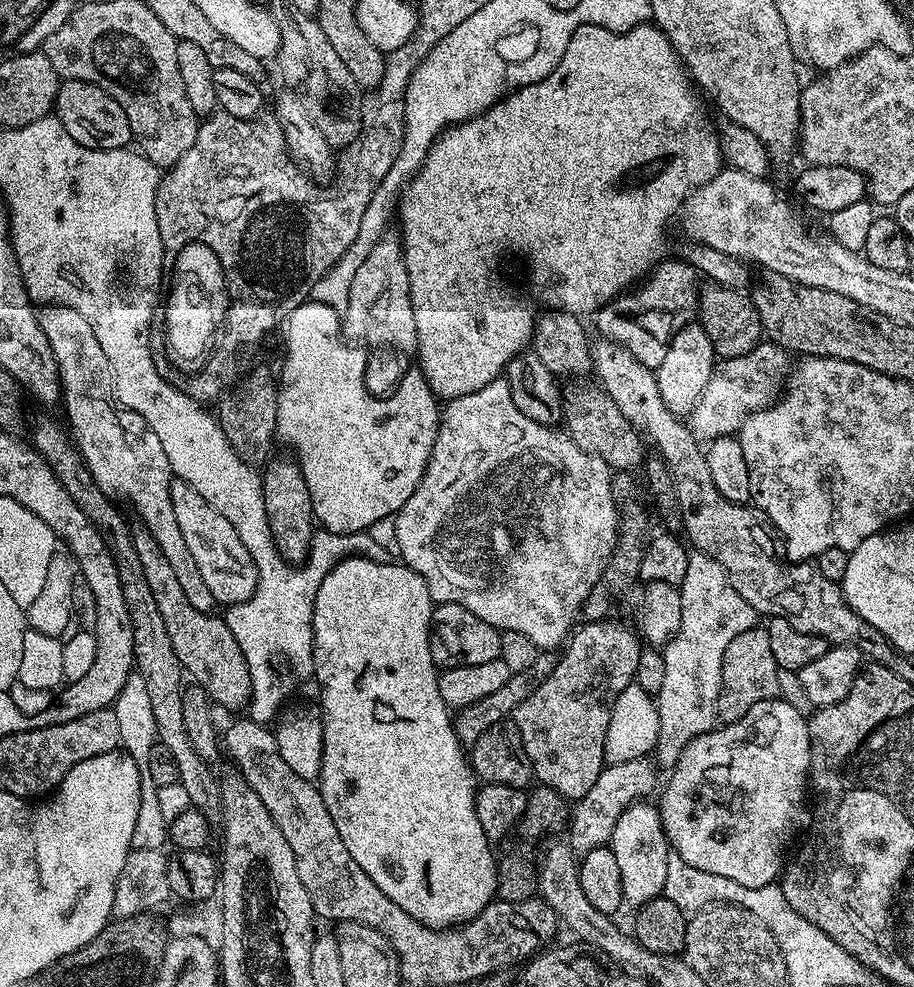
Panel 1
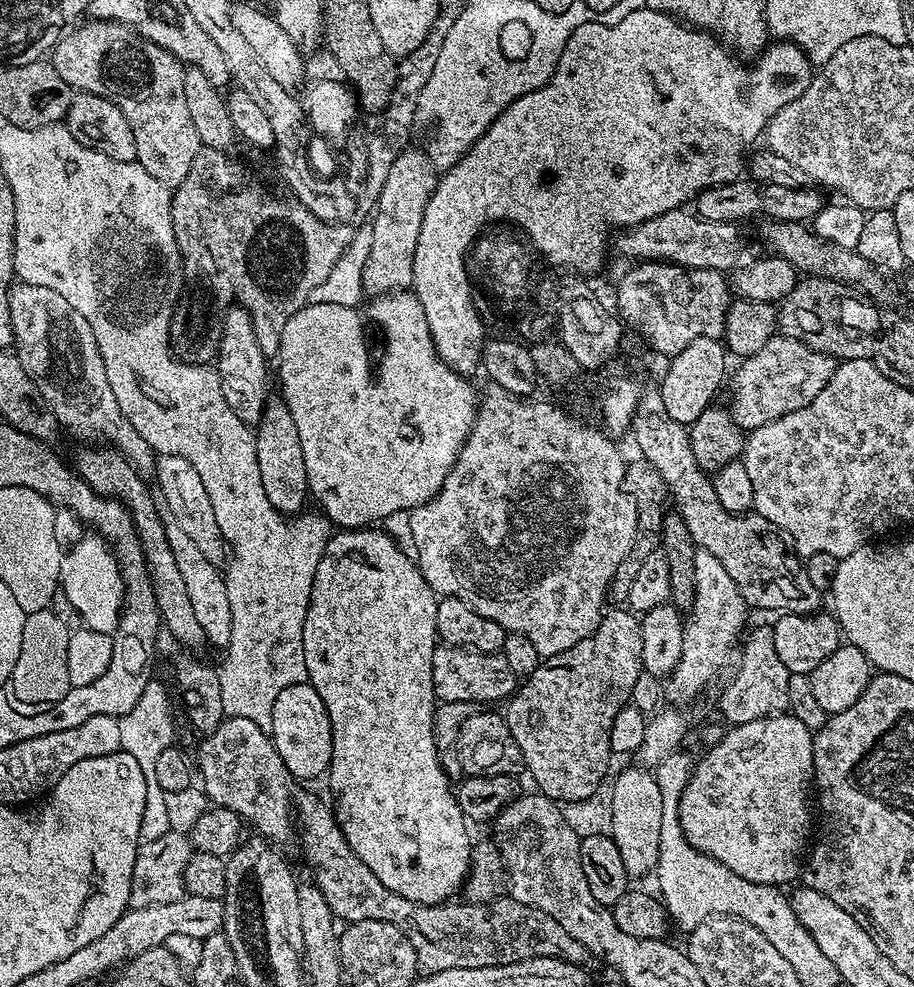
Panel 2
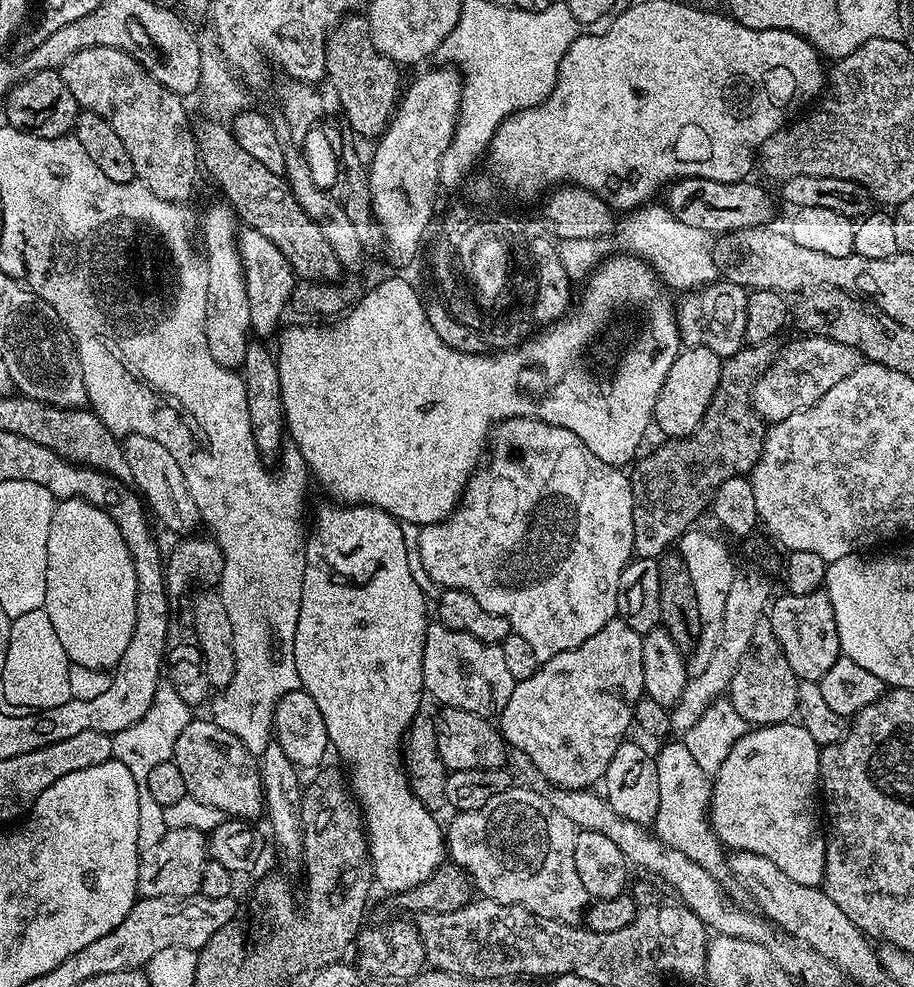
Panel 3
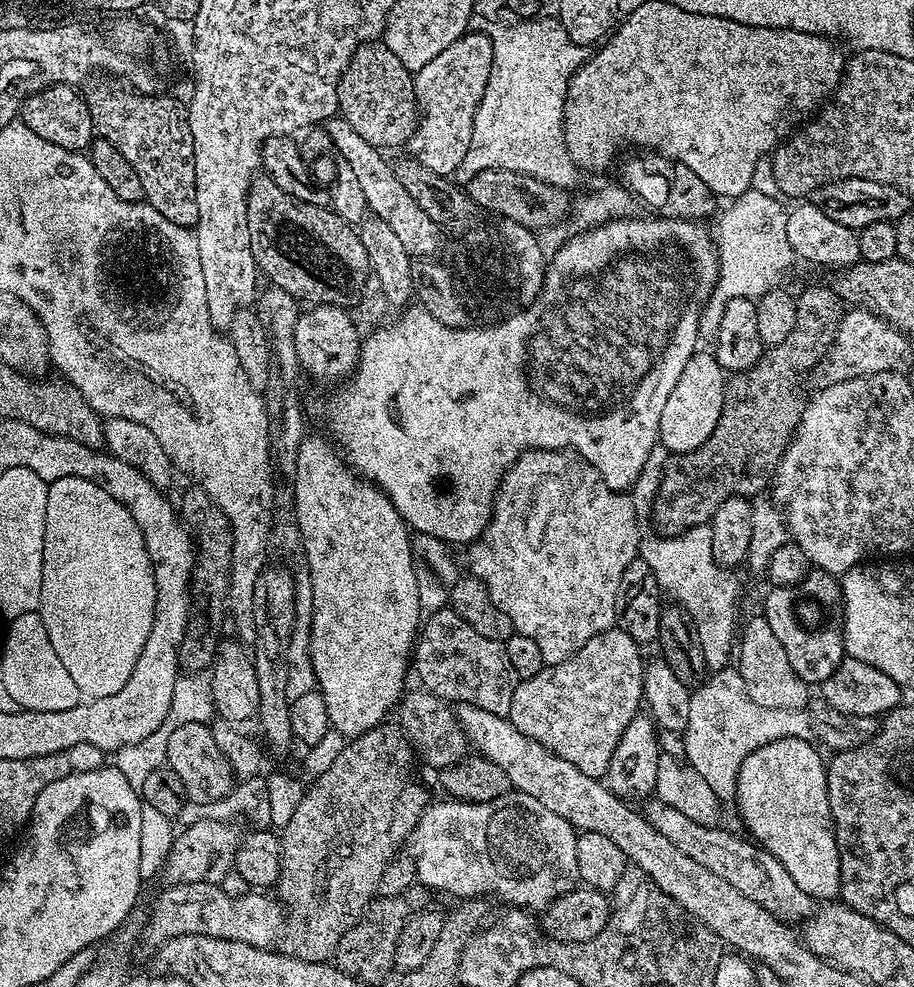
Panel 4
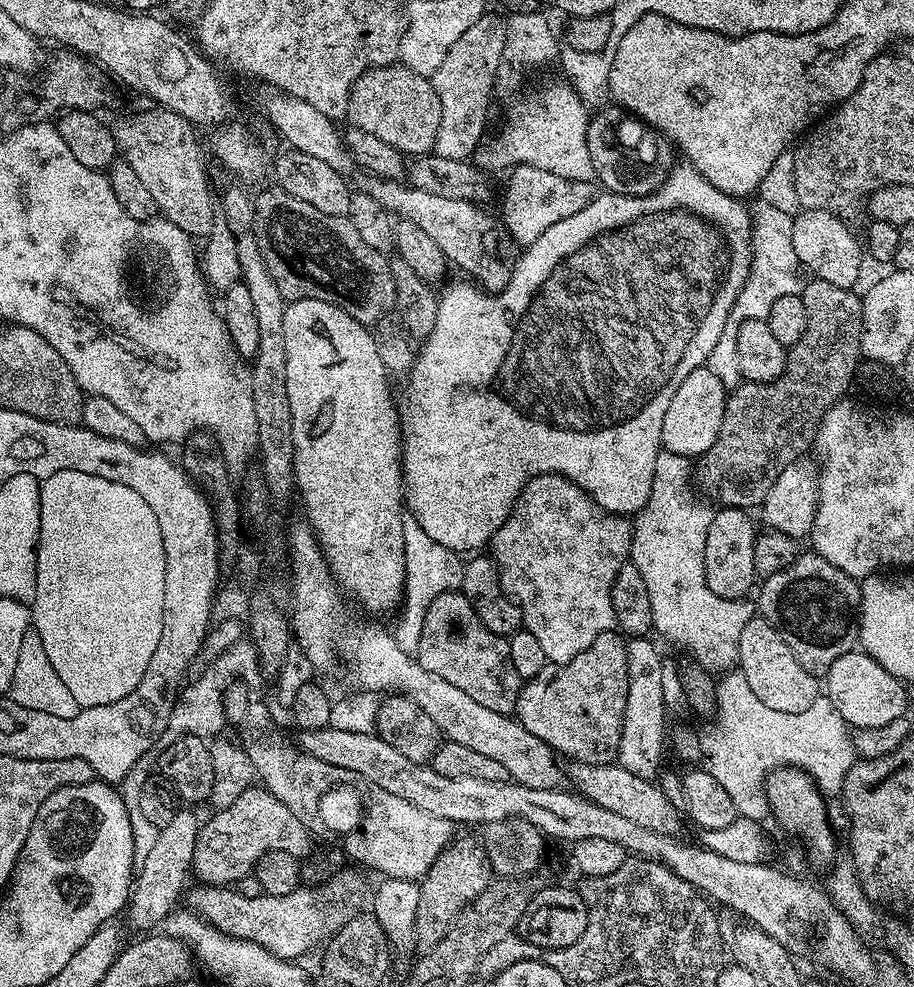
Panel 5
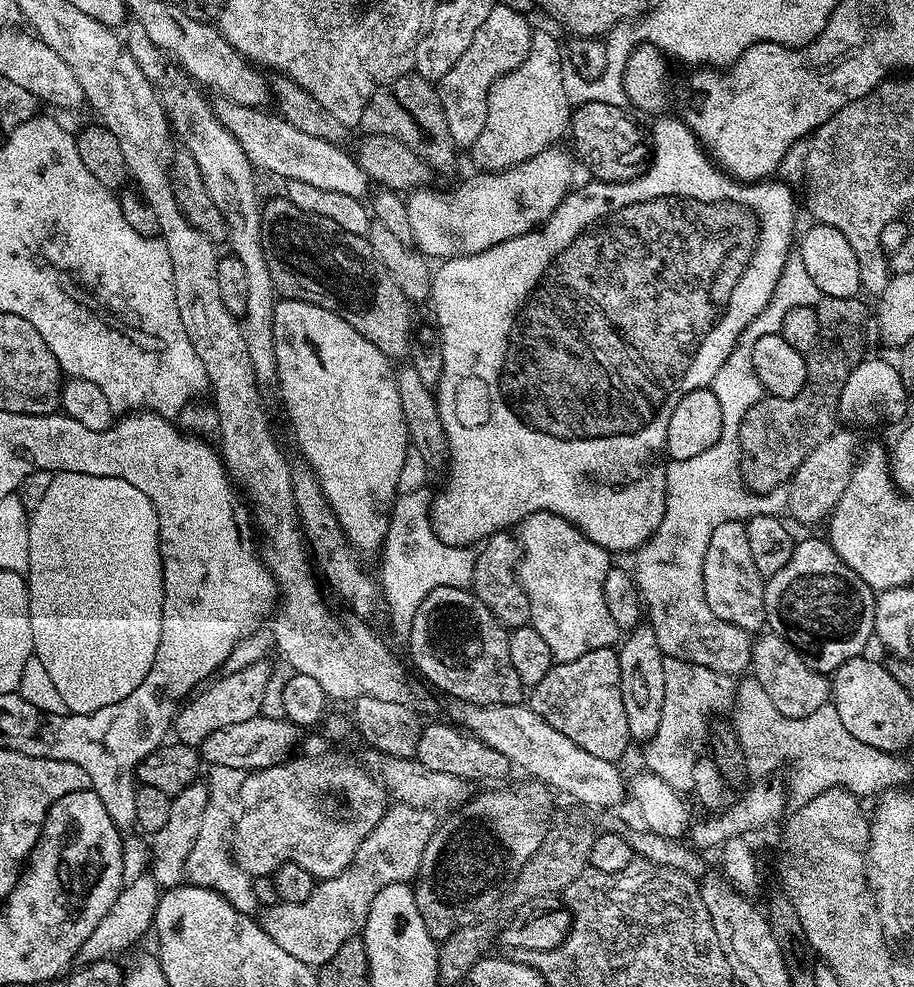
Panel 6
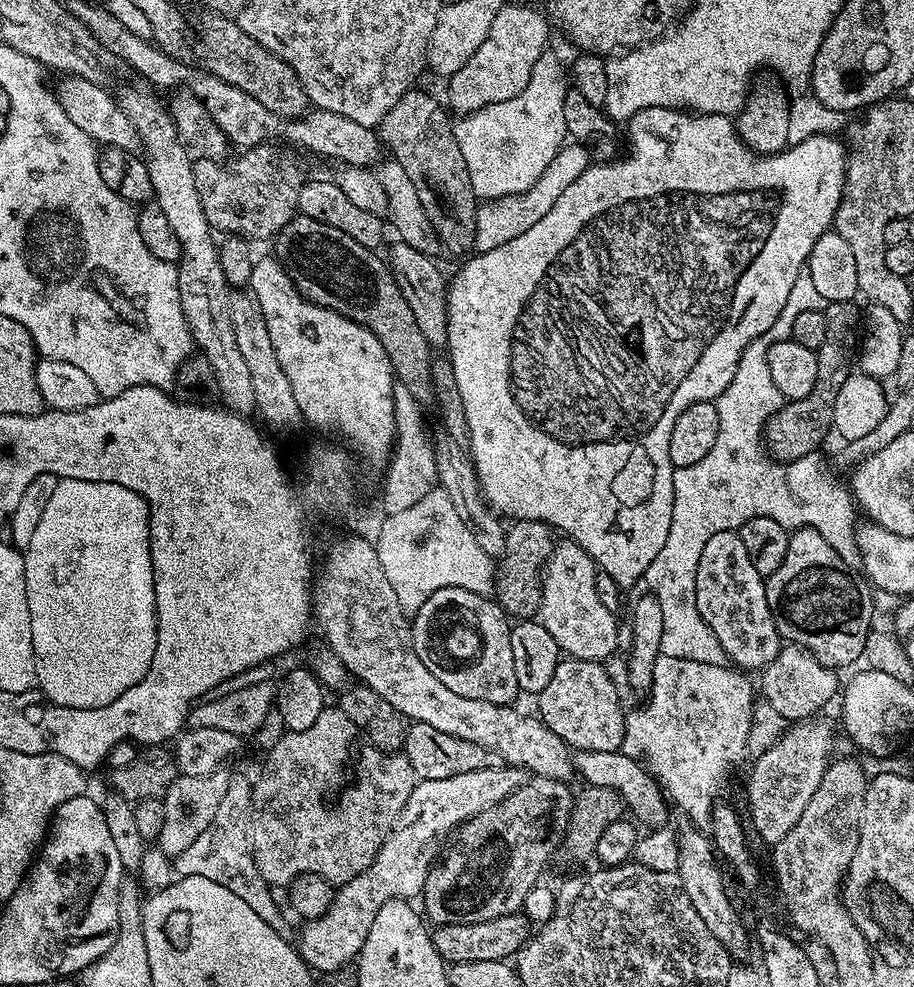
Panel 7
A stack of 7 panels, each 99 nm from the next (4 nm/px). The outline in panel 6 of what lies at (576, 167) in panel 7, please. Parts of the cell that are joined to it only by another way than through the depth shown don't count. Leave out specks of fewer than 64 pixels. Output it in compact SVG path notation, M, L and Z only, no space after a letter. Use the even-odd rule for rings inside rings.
M553 146L542 150L534 158L518 163L500 172L476 172L474 176L460 183L454 190L434 192L432 188L413 189L406 198L405 205L410 221L413 245L424 253L424 244L456 244L452 252L431 252L429 259L445 260L456 256L479 255L487 249L513 240L524 232L531 232L549 220L568 195L572 184L573 157Z

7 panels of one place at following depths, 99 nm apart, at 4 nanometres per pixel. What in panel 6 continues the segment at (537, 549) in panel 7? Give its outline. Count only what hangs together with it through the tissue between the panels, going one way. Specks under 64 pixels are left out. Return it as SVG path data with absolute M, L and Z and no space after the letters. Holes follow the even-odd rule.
M505 530L496 532L493 536L489 536L483 541L482 547L476 552L476 561L474 562L474 578L472 579L470 588L476 593L476 597L482 602L482 606L486 606L486 610L490 610L490 614L494 614L496 621L506 629L527 628L530 624L530 598L526 594L526 590L522 590L518 569L520 566L520 541L511 531Z

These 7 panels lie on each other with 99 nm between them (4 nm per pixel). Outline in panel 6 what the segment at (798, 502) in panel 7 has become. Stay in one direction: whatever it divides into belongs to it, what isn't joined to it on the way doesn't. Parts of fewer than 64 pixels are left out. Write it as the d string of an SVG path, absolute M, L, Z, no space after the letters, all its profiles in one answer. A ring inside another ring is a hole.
M808 271L785 272L774 286L770 302L742 330L730 358L722 362L718 374L714 374L710 385L712 393L722 406L722 434L710 450L702 450L695 458L673 460L666 467L666 506L658 530L635 553L636 568L634 579L636 587L643 596L700 596L704 592L702 582L702 562L706 558L706 546L710 546L710 534L722 526L722 522L742 520L747 522L752 516L761 514L780 514L786 508L783 491L758 494L744 484L740 472L742 453L740 450L739 430L747 411L766 396L763 386L754 374L754 342L766 338L766 334L780 331L786 310L794 306L815 306L821 299L818 286L814 286Z

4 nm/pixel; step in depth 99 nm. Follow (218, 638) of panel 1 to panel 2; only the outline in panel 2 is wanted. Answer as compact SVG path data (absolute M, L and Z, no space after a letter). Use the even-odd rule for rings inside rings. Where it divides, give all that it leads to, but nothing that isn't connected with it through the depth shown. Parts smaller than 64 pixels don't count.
M84 446L76 456L74 470L77 475L89 484L98 495L107 496L119 500L130 514L130 518L136 527L138 542L142 548L144 561L148 567L148 577L154 590L156 609L160 612L163 627L180 644L185 644L185 649L200 650L196 648L205 647L204 631L194 610L190 607L190 597L186 594L182 574L178 565L174 562L174 554L170 551L170 544L166 542L166 532L161 509L158 507L157 499L148 490L144 482L145 477L137 472L133 464L124 457L121 452L111 446Z

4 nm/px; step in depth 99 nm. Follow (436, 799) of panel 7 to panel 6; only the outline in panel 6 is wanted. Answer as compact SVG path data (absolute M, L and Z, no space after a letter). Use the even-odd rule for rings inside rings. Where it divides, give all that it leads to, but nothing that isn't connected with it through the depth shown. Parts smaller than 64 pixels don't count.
M399 802L393 803L385 811L378 826L374 826L372 833L362 842L362 846L358 846L356 857L350 862L350 866L346 866L346 870L342 870L342 874L329 880L319 881L310 894L310 898L306 898L306 902L290 902L289 904L281 902L272 908L263 909L262 927L264 932L270 934L270 938L274 938L274 942L278 942L278 946L282 946L282 950L286 950L286 954L294 954L294 958L298 958L298 962L306 962L313 966L330 962L330 958L334 958L334 954L338 954L342 942L359 937L363 933L364 923L370 914L370 906L374 902L374 898L378 898L378 890L391 884L409 883L419 873L424 847L428 839L432 837L434 827L432 816L431 811L423 808L412 808L409 804Z

